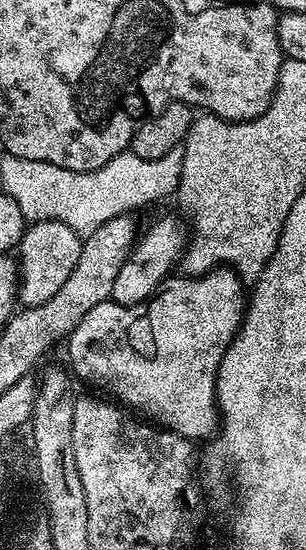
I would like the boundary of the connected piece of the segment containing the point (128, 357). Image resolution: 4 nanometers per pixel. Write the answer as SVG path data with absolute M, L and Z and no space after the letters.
M230 268L181 277L166 278L153 298L147 298L145 302L138 302L134 306L125 306L113 300L96 304L96 308L92 308L92 312L88 312L88 316L84 316L80 324L76 324L69 336L69 369L75 379L83 378L84 381L107 390L102 391L107 395L115 394L110 396L131 411L139 410L134 412L153 425L191 440L199 440L198 438L206 438L211 433L212 436L219 429L218 403L214 401L216 376L224 352L242 326L248 294L242 279Z

